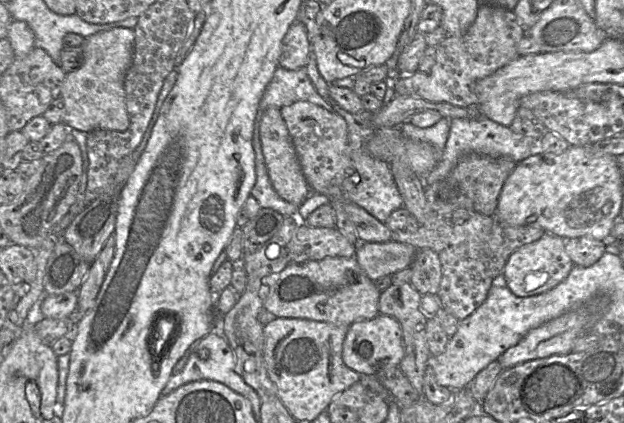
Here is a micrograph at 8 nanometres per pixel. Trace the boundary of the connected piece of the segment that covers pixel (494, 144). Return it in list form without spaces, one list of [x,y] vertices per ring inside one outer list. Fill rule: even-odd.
[[[479,115],[467,119],[455,118],[450,120],[450,131],[442,151],[441,160],[430,173],[421,178],[424,180],[425,188],[443,179],[456,166],[461,157],[468,153],[505,157],[518,163],[530,155],[541,152],[542,150],[538,148],[538,139],[515,133],[510,127],[499,124],[485,116]]]

